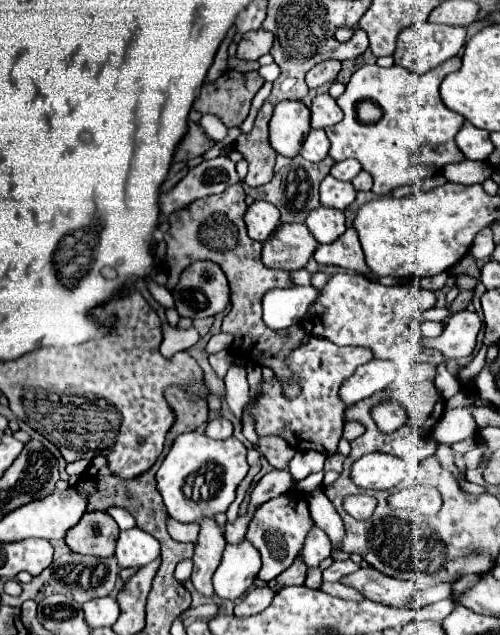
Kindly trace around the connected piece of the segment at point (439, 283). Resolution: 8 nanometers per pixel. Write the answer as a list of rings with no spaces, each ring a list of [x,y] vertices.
[[[443,272],[443,274],[439,274],[439,276],[423,278],[423,280],[419,280],[419,284],[421,284],[421,288],[425,288],[425,290],[431,290],[431,292],[435,292],[435,290],[443,288],[443,284],[445,284],[447,276],[449,276],[449,274],[447,274],[447,272]]]

